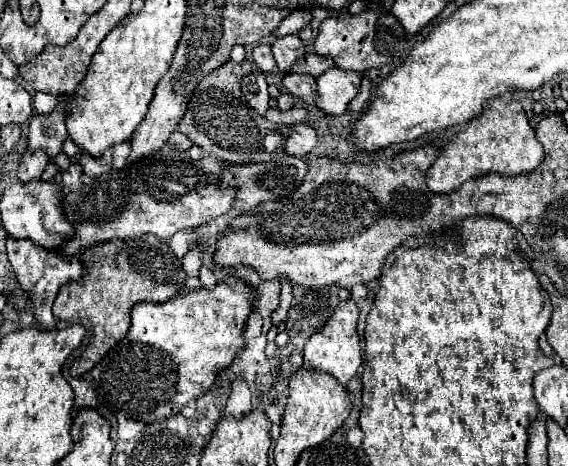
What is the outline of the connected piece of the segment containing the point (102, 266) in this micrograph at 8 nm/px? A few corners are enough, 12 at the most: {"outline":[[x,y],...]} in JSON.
{"outline":[[169,244],[85,248],[57,320],[93,332],[71,376],[127,334],[137,302],[167,302],[187,278]]}

